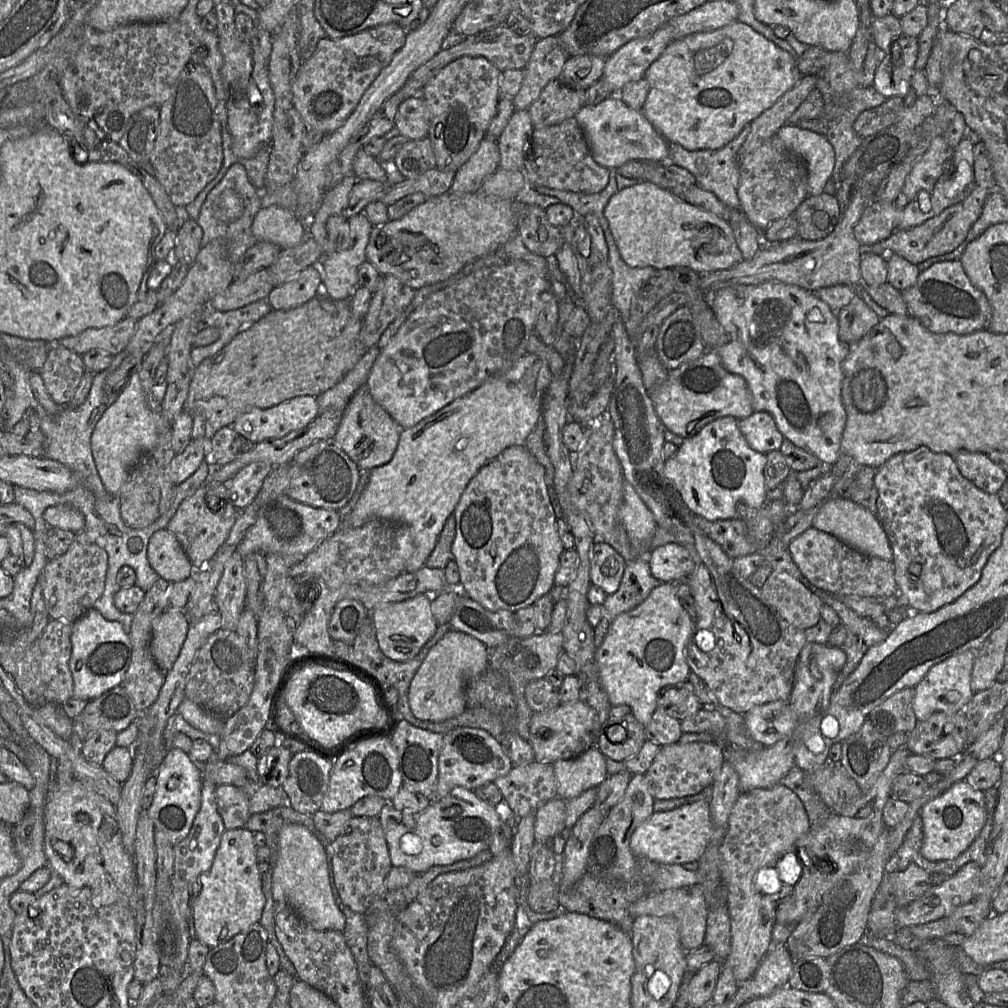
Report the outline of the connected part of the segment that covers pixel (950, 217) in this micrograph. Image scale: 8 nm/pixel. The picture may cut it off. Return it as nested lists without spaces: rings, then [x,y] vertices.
[[[982,143],[971,150],[973,168],[973,189],[962,202],[943,210],[939,215],[909,229],[897,229],[886,240],[873,244],[863,252],[872,252],[880,256],[899,255],[913,265],[930,258],[939,257],[955,250],[966,238],[968,231],[981,215],[986,198],[996,190],[991,164]]]

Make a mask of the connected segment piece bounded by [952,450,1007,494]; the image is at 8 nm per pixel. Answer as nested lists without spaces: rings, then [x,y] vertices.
[[[960,450],[952,456],[961,475],[987,493],[998,494],[1006,482],[1003,469],[984,453]]]

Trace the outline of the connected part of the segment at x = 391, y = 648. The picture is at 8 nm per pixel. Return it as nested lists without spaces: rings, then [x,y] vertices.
[[[424,594],[377,606],[371,612],[371,621],[381,651],[396,662],[406,662],[414,658],[435,634],[438,626],[431,610],[431,597]]]

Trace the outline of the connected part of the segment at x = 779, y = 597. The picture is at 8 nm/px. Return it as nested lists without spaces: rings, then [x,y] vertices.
[[[772,570],[761,592],[779,614],[797,629],[806,630],[821,618],[821,599],[787,572]]]

